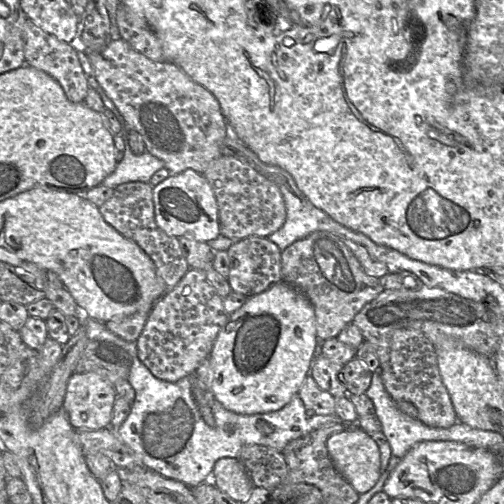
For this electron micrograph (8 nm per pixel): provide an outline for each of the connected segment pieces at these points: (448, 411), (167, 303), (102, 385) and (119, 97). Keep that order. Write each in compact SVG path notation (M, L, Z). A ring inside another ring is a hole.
M440 288L383 290L356 314L352 323L359 328L364 341L374 348L380 362L382 384L399 411L432 428L450 428L459 422L439 374L436 351L463 347L493 361L499 343L494 315L486 303L471 301Z
M190 268L180 282L154 304L136 342L139 359L156 378L176 382L191 376L202 361L210 356L214 342L230 315L224 307L223 299L208 281L205 270Z
M73 373L62 408L77 431L97 431L110 428L116 398L114 384L100 375Z
M123 39L111 41L101 52L86 55L97 81L115 104L128 131L139 133L144 140L146 151L162 160L164 168L172 174L179 174L187 169L204 173L213 160L222 156L221 145L230 132L230 127L221 106L209 90L185 74L176 64L153 61Z

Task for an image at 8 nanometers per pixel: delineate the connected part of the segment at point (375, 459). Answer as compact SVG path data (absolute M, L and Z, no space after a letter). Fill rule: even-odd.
M346 428L326 442L329 457L337 470L360 495L378 481L380 453L376 443L361 428Z

